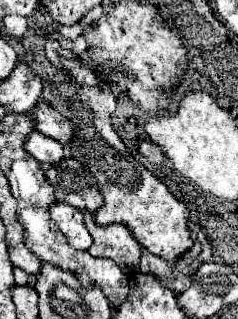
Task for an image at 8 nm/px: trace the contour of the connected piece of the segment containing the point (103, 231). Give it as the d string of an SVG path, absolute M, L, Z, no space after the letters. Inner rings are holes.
M84 212L84 222L94 238L94 244L90 246L92 256L114 260L126 274L134 274L138 270L142 248L136 244L130 230L126 230L122 224L98 226L90 212Z

